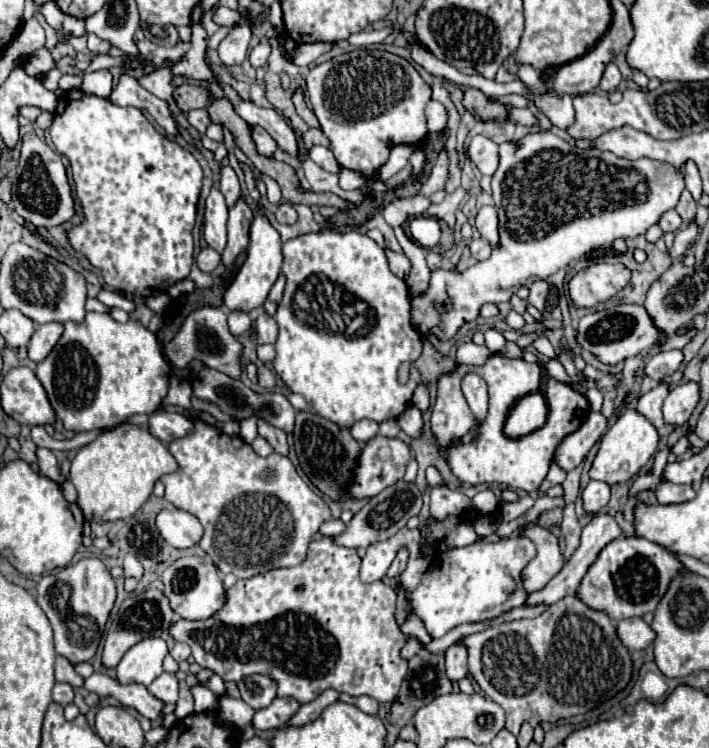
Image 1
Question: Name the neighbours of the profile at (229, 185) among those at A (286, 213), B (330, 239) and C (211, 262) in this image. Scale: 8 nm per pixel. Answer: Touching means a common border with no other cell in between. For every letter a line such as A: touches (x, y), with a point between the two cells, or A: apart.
A: apart
B: apart
C: apart

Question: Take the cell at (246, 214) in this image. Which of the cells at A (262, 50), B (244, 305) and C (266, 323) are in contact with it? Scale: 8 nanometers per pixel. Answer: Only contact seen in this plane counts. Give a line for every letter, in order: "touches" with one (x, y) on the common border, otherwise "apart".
A: apart
B: touches (249, 232)
C: apart

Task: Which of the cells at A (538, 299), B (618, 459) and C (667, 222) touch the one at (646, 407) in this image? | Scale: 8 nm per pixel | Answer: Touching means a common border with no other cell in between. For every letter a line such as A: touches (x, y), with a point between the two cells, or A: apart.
A: apart
B: touches (645, 418)
C: apart

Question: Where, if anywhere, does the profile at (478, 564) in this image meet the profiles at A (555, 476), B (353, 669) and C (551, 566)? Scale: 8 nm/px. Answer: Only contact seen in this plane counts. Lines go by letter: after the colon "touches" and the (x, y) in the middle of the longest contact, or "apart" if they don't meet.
A: apart
B: touches (360, 576)
C: touches (528, 562)

